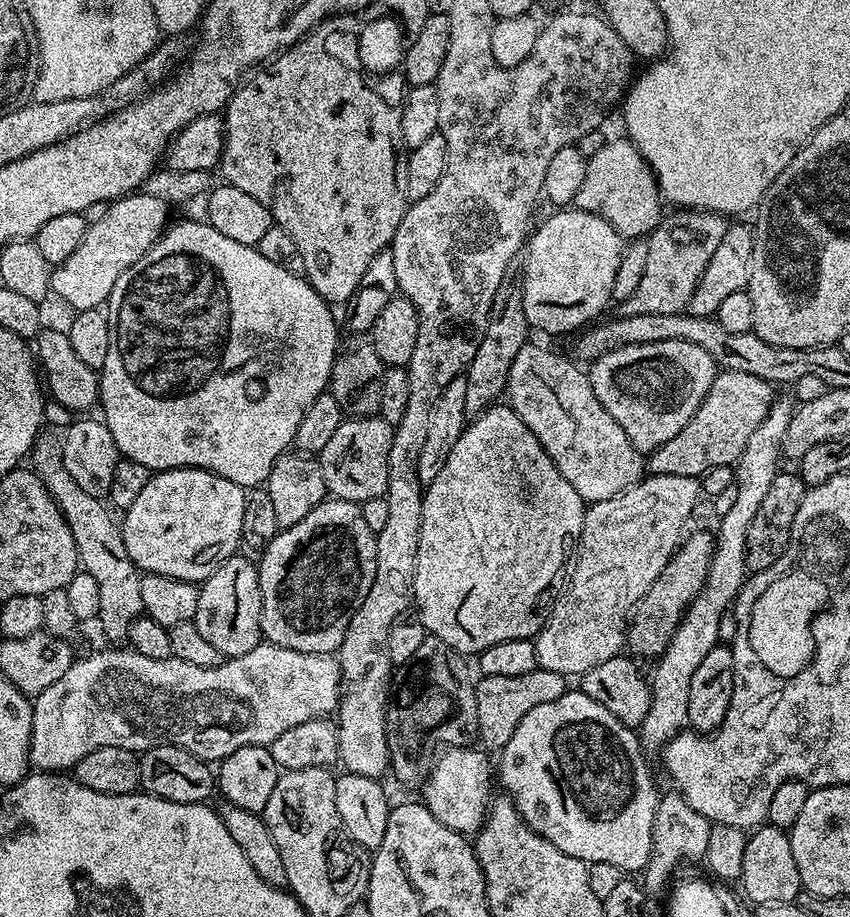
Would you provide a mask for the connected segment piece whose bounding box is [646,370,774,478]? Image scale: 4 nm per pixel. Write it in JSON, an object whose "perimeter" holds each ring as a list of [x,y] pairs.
{"perimeter":[[[742,370],[717,371],[706,398],[694,410],[690,422],[653,452],[647,453],[646,468],[653,476],[695,476],[699,478],[713,466],[735,465],[746,442],[762,423],[774,399],[774,385],[754,374],[742,374]]]}

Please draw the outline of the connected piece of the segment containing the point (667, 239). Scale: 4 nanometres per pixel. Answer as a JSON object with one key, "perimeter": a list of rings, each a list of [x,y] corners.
{"perimeter":[[[672,210],[657,224],[653,232],[646,237],[648,249],[646,250],[646,270],[642,274],[642,282],[634,289],[630,298],[619,301],[620,316],[633,316],[634,314],[678,314],[685,311],[690,304],[691,296],[695,292],[696,283],[702,278],[707,263],[713,258],[722,238],[728,232],[729,221],[718,212],[702,212],[699,210]]]}

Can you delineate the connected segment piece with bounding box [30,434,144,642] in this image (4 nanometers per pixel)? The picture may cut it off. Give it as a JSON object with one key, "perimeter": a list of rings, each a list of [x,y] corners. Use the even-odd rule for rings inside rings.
{"perimeter":[[[47,434],[41,435],[32,445],[30,467],[59,506],[61,514],[70,526],[70,534],[74,534],[74,546],[78,546],[80,568],[86,574],[90,574],[90,578],[94,578],[94,583],[98,586],[98,625],[100,624],[101,630],[112,639],[109,641],[120,642],[127,637],[128,627],[144,610],[140,581],[142,573],[130,558],[130,554],[126,554],[124,533],[117,517],[115,520],[111,516],[113,513],[103,499],[86,494],[86,490],[82,490],[78,487],[78,482],[70,478],[60,446],[61,441],[57,437],[55,440]]]}

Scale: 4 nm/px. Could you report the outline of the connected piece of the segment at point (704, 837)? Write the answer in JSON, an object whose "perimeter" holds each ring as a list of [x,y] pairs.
{"perimeter":[[[675,790],[666,791],[661,795],[658,802],[658,810],[654,814],[654,834],[652,835],[652,849],[650,850],[650,858],[648,859],[648,865],[642,869],[642,887],[644,889],[645,897],[649,901],[665,899],[666,893],[670,888],[670,881],[672,875],[676,872],[676,867],[679,866],[683,860],[697,860],[697,862],[703,861],[706,854],[706,845],[710,842],[710,830],[712,824],[702,814],[698,814],[694,810],[694,806],[690,806],[690,802],[686,802],[686,798],[680,795]]]}

